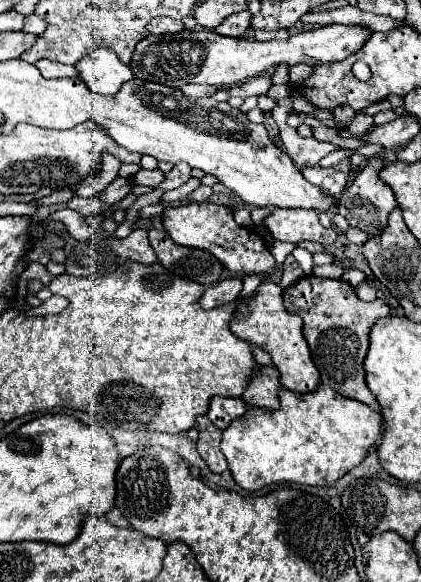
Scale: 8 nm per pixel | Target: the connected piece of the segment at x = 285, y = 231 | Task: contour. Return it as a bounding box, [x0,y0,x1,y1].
[265,208,337,246]

